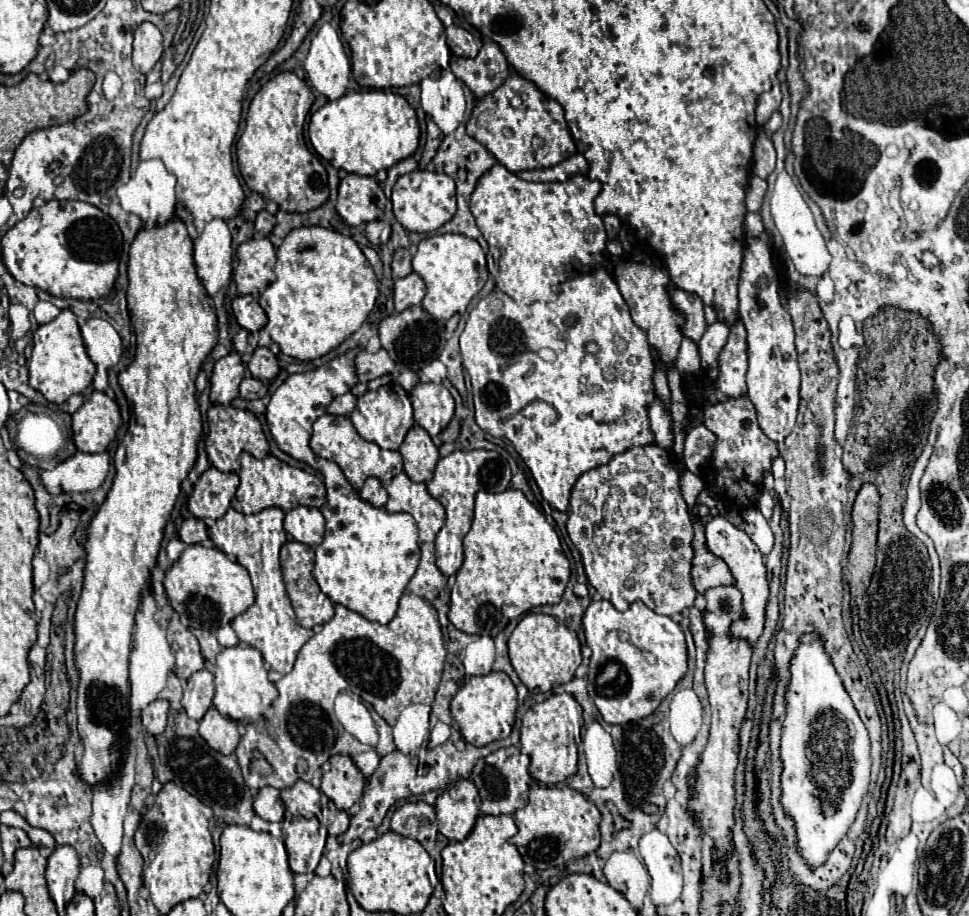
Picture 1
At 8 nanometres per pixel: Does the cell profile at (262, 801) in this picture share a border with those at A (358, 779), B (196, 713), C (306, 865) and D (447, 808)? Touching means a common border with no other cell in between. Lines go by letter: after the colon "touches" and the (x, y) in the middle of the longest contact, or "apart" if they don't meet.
A: apart
B: apart
C: touches (269, 820)
D: apart

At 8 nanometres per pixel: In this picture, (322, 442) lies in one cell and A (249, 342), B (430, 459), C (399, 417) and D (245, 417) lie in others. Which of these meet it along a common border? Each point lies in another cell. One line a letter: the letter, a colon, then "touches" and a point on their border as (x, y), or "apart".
A: apart
B: touches (402, 458)
C: touches (369, 440)
D: apart

